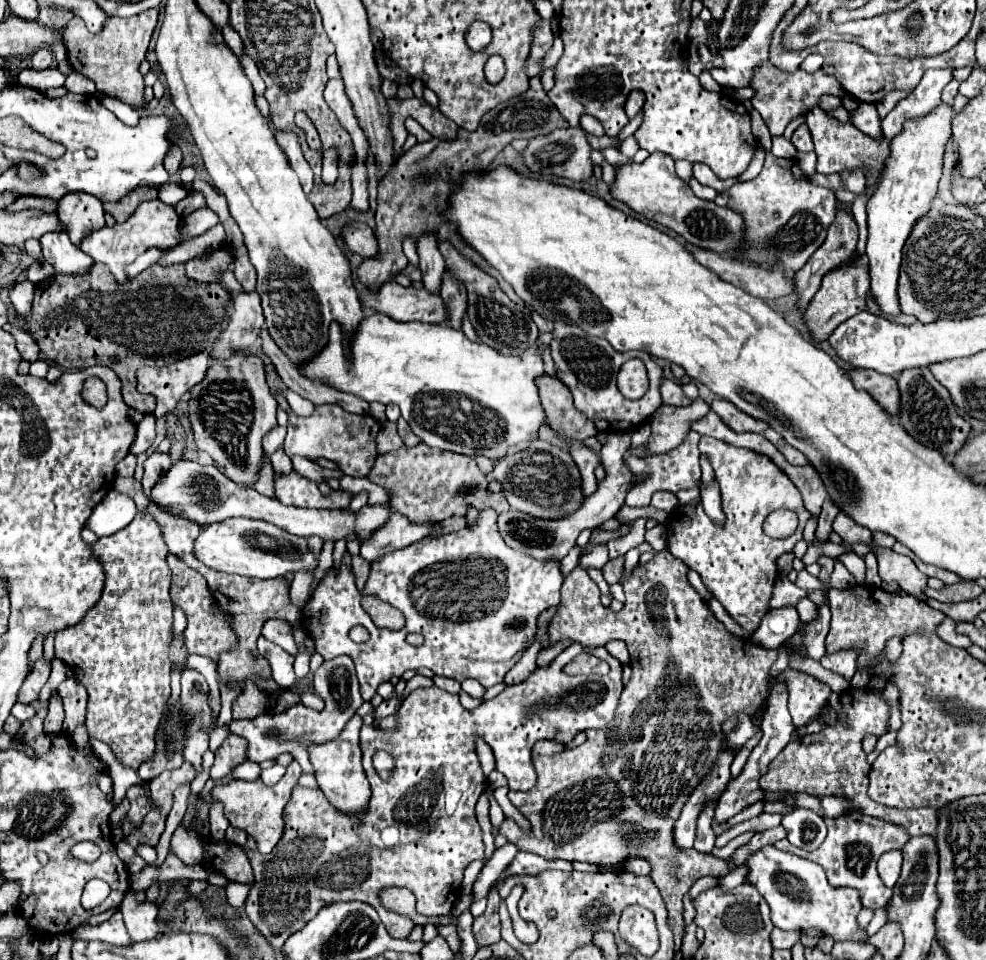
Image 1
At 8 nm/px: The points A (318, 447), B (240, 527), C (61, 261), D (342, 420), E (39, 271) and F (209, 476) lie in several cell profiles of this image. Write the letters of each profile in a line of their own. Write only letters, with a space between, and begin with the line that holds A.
A D
B
C
E
F

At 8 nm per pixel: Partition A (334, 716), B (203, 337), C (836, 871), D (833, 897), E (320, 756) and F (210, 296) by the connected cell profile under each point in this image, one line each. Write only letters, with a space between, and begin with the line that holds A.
A
B F
C
D
E

